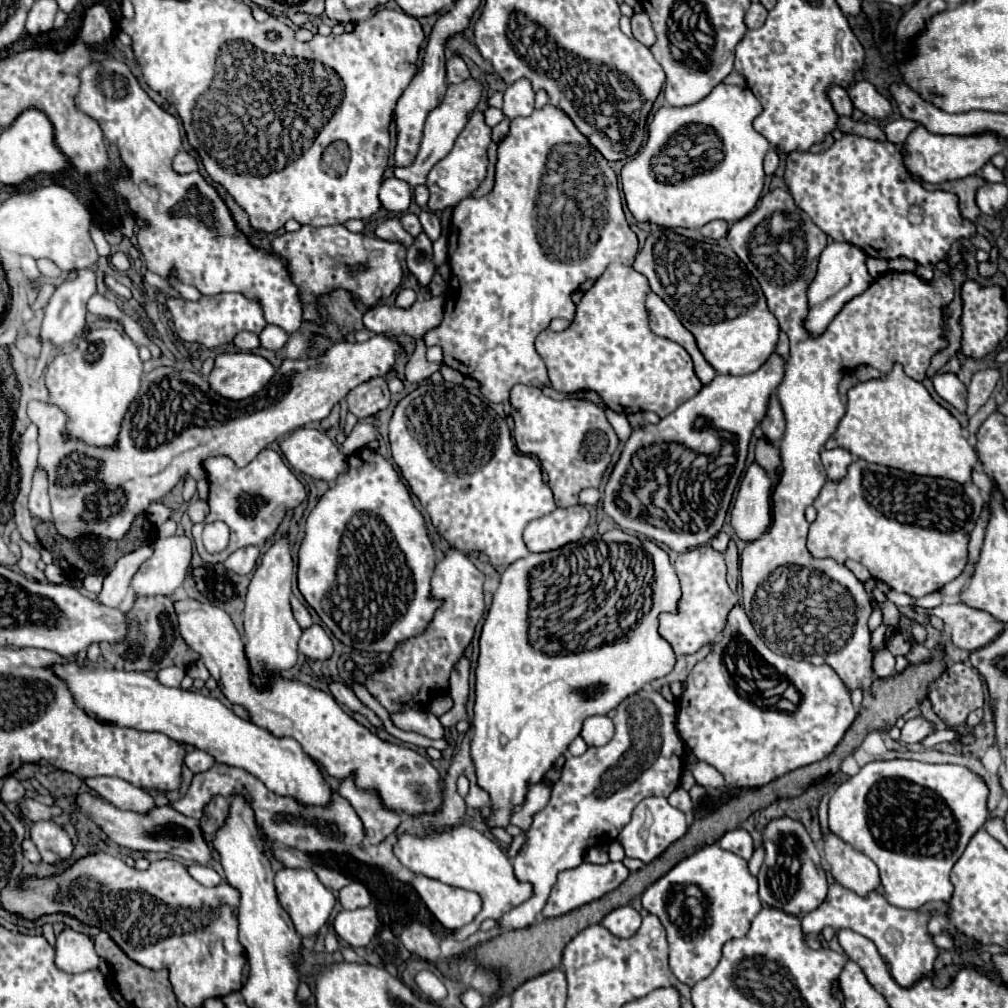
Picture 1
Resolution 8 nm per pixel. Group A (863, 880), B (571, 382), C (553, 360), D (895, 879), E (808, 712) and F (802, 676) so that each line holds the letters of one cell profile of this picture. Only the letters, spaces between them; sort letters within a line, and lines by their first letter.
A
B C
D
E F

